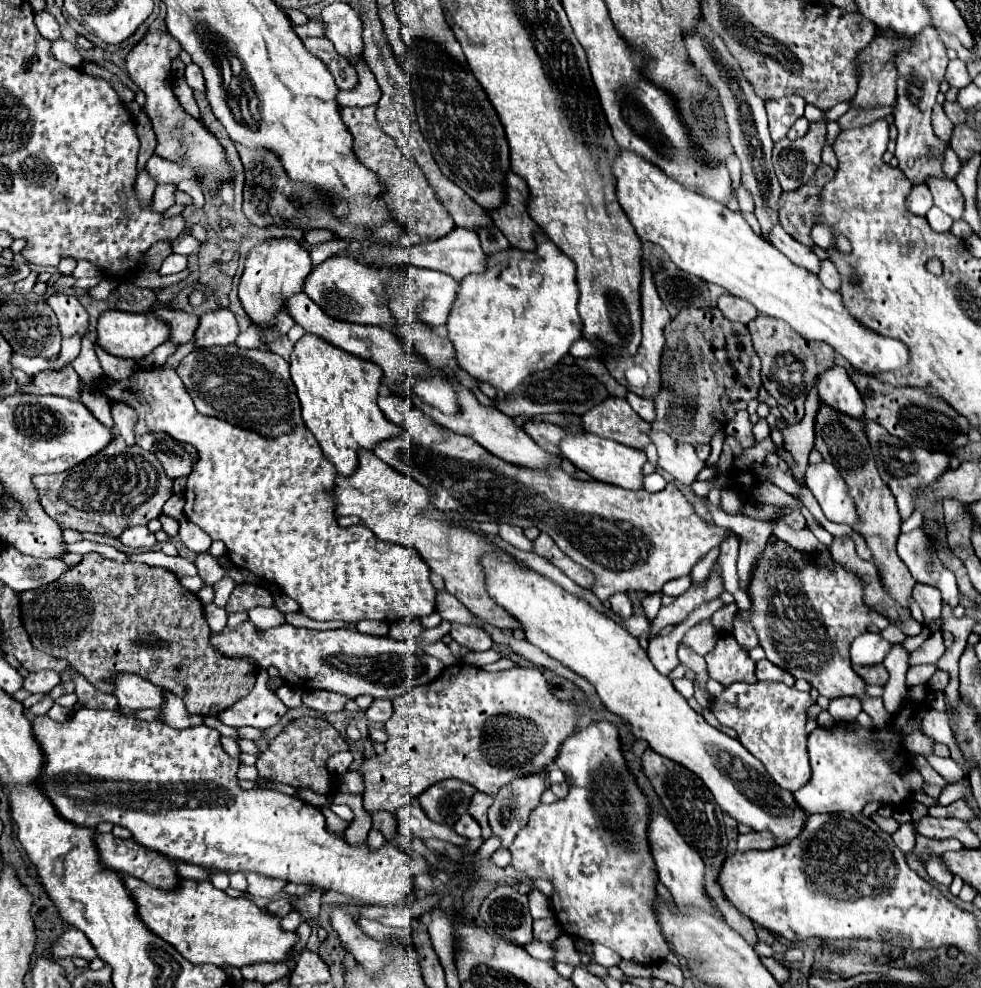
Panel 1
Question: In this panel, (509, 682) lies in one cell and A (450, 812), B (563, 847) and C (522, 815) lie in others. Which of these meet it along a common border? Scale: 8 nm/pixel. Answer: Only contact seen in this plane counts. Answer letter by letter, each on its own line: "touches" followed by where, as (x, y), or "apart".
A: touches (449, 778)
B: touches (560, 745)
C: touches (518, 777)

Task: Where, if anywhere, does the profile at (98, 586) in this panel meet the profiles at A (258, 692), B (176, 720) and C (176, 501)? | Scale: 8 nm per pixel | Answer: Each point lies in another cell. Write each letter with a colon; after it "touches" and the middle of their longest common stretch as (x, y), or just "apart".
A: touches (243, 697)
B: touches (184, 704)
C: apart

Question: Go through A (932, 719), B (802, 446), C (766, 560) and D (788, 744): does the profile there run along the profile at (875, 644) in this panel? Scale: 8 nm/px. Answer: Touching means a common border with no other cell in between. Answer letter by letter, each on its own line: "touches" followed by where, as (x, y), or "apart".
A: apart
B: apart
C: touches (851, 643)
D: apart

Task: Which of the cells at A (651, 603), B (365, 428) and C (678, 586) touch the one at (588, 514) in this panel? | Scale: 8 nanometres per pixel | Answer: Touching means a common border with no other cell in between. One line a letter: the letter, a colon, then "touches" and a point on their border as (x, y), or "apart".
A: touches (653, 592)
B: touches (384, 440)
C: touches (673, 579)

